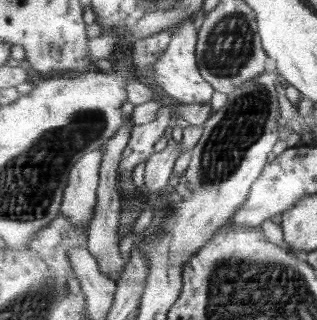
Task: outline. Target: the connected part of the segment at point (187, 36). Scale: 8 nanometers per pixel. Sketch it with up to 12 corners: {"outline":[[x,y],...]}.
{"outline":[[194,19],[155,64],[155,83],[178,104],[210,104],[215,90],[195,56]]}

